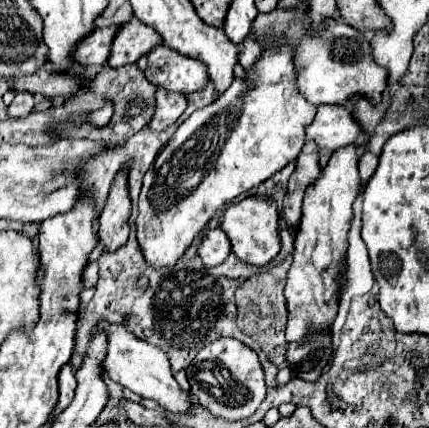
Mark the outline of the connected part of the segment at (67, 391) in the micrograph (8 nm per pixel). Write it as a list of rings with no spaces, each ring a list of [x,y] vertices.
[[[69,364],[63,366],[63,370],[59,372],[59,402],[57,408],[67,408],[75,396],[75,374],[71,370]]]

